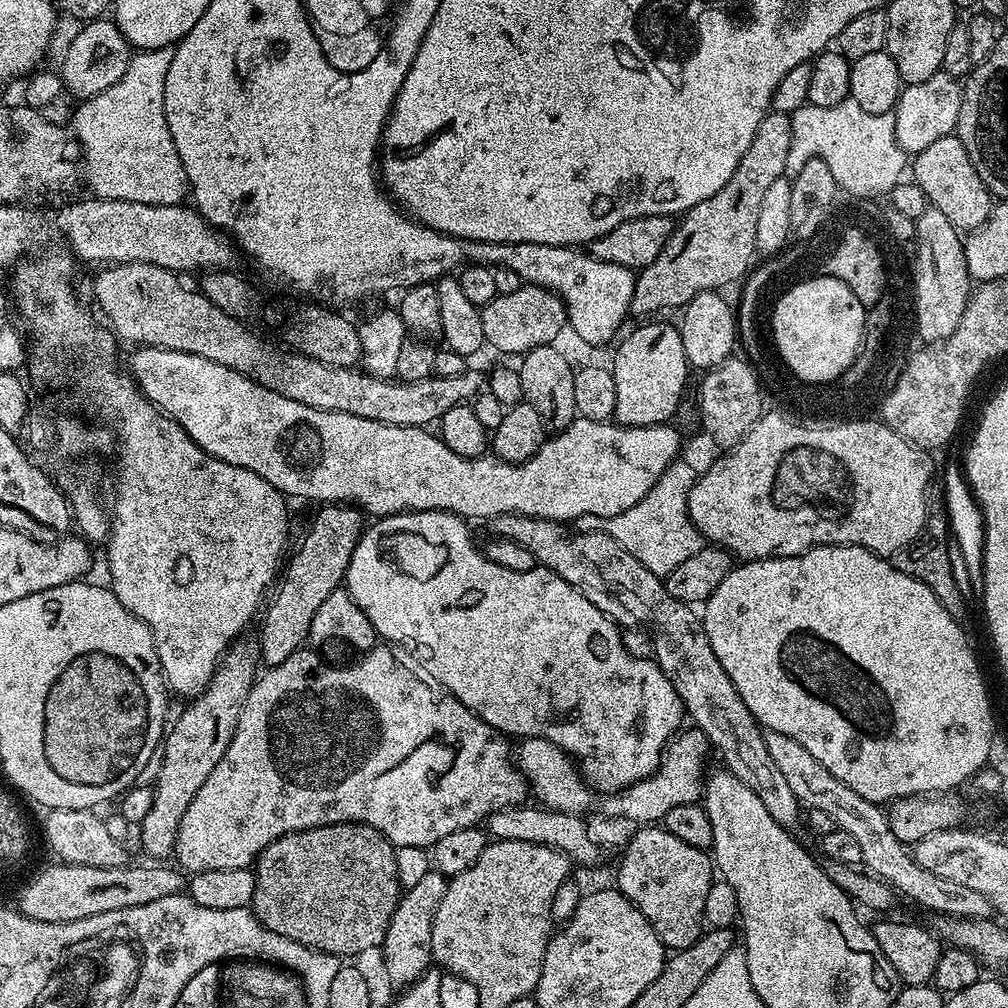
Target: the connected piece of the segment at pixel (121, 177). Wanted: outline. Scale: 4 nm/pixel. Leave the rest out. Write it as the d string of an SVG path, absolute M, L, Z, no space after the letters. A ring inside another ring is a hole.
M153 48L145 49L135 53L131 62L128 63L126 74L122 76L111 88L104 90L102 94L96 95L90 100L81 101L76 107L77 110L70 118L70 128L76 140L81 147L82 155L82 174L86 176L86 182L91 192L97 199L103 200L122 200L130 202L142 202L146 205L176 205L185 201L189 193L188 179L185 178L185 168L182 166L181 159L178 158L174 147L174 140L170 135L170 128L166 124L165 114L165 82L166 73L170 70L170 64L173 61L175 49L171 48Z

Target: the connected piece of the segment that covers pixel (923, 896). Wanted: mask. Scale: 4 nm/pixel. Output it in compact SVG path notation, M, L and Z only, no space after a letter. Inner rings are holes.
M764 732L766 750L770 750L770 758L778 765L778 770L786 777L790 790L800 799L801 805L808 810L822 810L834 818L837 829L846 831L858 842L861 851L860 864L871 875L879 876L886 881L893 890L900 892L908 900L913 900L920 908L928 912L938 912L944 918L968 920L986 920L993 915L994 909L990 898L986 894L978 894L978 890L970 890L970 886L961 886L959 882L950 882L950 878L938 878L938 874L930 874L930 870L922 870L916 860L912 859L909 845L896 837L894 830L890 830L888 813L883 807L857 794L846 786L846 782L838 782L802 742L794 742L786 734Z

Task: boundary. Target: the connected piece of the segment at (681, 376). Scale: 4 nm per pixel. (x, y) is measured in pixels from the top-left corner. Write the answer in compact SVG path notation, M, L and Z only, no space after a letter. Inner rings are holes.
M652 322L637 323L630 338L617 343L614 348L611 369L617 395L614 420L628 428L669 423L684 396L684 387L688 384L690 365L686 350L682 350L679 327L675 323L648 323Z

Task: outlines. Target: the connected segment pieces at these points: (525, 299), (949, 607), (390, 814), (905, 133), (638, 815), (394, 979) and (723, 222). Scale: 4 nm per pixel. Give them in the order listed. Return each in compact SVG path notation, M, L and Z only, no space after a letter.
M533 284L514 290L514 294L497 294L496 297L480 309L482 334L485 345L500 352L523 354L543 344L551 344L557 337L558 330L568 323L568 311L564 303L554 292L539 288Z
M933 482L928 485L928 501L926 502L927 518L924 519L924 529L920 532L912 543L907 544L905 548L899 548L893 552L890 559L892 564L898 570L902 570L902 574L910 574L910 578L921 580L926 586L930 586L930 590L934 590L934 594L938 598L938 602L942 602L942 606L946 606L946 610L957 618L963 617L964 612L964 596L960 593L960 584L956 581L956 572L952 569L952 556L954 560L954 552L950 546L950 531L948 523L947 502L944 497L944 485L940 482Z
M377 646L370 651L363 653L353 664L327 664L324 660L319 660L315 656L315 651L308 652L309 650L301 650L295 652L290 658L286 658L286 662L282 662L278 666L268 668L267 671L257 679L256 683L252 685L250 694L246 698L246 706L240 715L240 721L236 727L234 738L230 742L230 746L226 750L226 754L222 754L222 762L218 762L218 766L214 766L214 771L210 774L210 778L206 778L206 782L202 786L202 790L198 790L198 794L194 798L194 802L190 802L190 806L186 810L186 814L182 816L182 822L178 826L178 838L176 839L176 851L174 853L174 860L177 865L185 873L191 874L193 872L201 872L202 870L230 870L231 868L246 868L255 865L256 857L259 856L262 850L266 850L266 846L270 846L270 842L274 842L278 838L282 838L291 832L301 832L302 830L310 830L318 826L326 826L327 824L365 824L366 826L374 826L374 830L378 830L386 839L393 844L396 848L402 846L418 846L419 848L428 850L432 845L438 842L438 838L443 838L445 834L454 834L454 830L466 830L467 828L475 828L483 825L488 817L494 815L496 811L502 811L504 808L511 808L513 805L523 805L529 799L530 789L528 781L525 780L520 769L516 767L513 757L510 755L510 748L508 752L509 737L505 733L497 732L495 728L491 728L482 717L476 716L466 706L462 706L462 702L458 702L458 698L449 696L447 694L439 694L435 696L426 685L420 680L415 680L406 669L400 668L400 664L396 661L396 656L391 647Z
M942 70L926 78L926 82L907 85L897 98L894 109L894 134L900 149L906 154L915 154L926 150L930 142L953 135L958 110L962 110L963 93L961 81Z
M696 725L685 727L673 737L665 748L656 771L628 788L609 793L605 798L603 813L612 817L626 817L638 824L663 821L667 811L674 806L697 803L703 795L704 764L712 747L706 734Z
M430 870L401 895L398 906L390 918L390 926L386 926L386 938L382 945L384 952L384 972L392 984L407 986L413 984L419 976L429 971L433 963L432 931L434 930L434 914L438 914L438 906L446 895L449 877L435 870Z
M769 111L762 118L754 138L750 142L750 150L742 154L742 162L738 162L738 170L710 198L698 202L698 206L689 208L683 213L680 228L667 233L662 250L650 266L639 269L636 277L636 289L632 299L631 315L636 318L648 318L651 312L660 312L663 308L683 309L698 294L724 290L727 284L739 281L744 271L752 264L752 256L757 255L754 233L758 231L758 210L762 207L762 197L775 180L781 179L786 173L786 154L790 154L792 141L792 117L786 112Z

